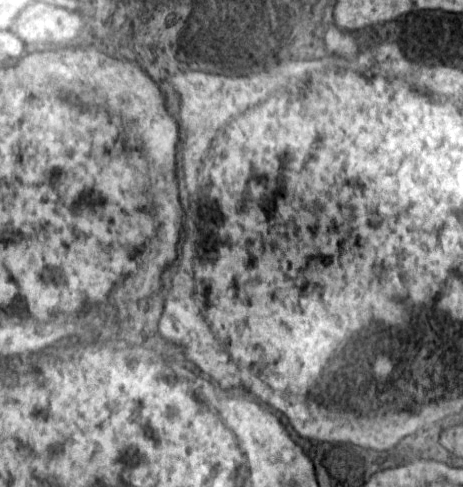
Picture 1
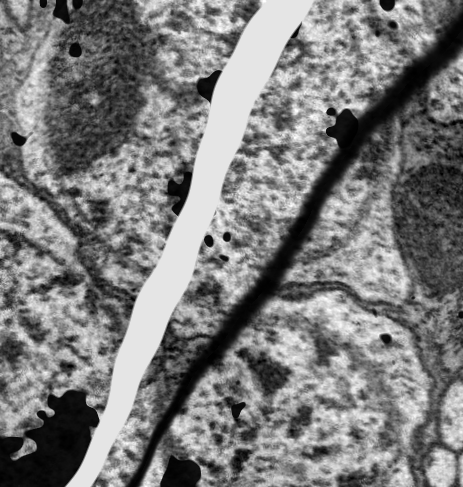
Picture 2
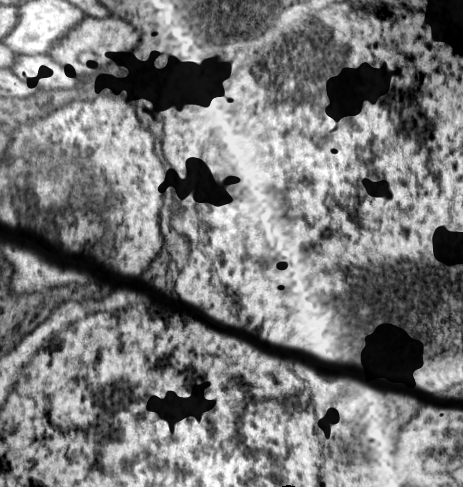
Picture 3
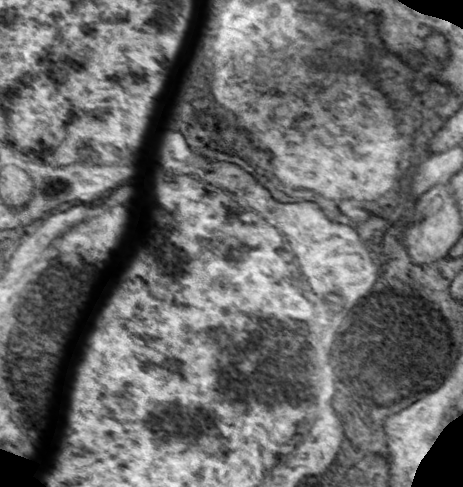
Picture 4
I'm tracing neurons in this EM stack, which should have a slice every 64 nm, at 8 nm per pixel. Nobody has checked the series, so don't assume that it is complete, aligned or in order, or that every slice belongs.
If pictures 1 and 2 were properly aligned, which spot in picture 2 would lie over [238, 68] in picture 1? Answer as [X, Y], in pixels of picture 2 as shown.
[405, 228]

